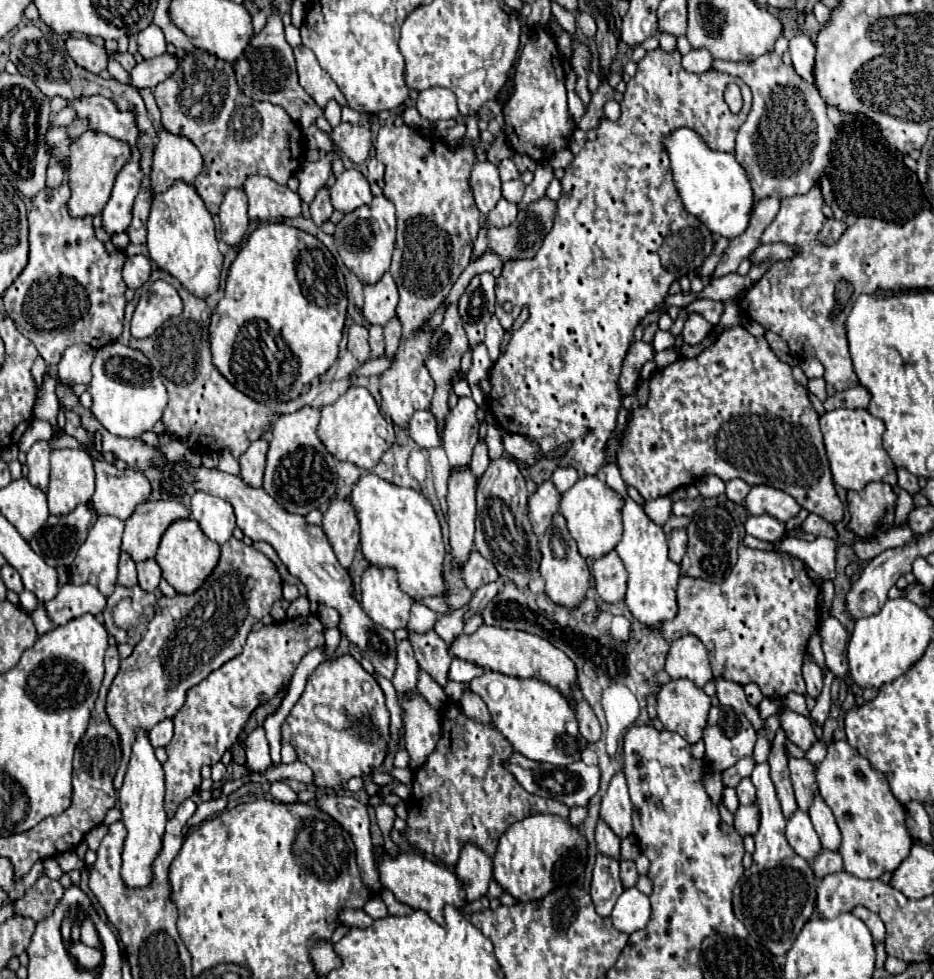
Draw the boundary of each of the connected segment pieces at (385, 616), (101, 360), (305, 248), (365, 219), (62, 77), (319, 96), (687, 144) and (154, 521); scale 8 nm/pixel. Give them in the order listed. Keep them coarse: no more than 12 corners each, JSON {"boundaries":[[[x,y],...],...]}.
{"boundaries":[[[368,566],[364,612],[388,630],[406,628],[412,598],[392,568]],[[110,342],[92,364],[92,414],[136,438],[162,418],[148,358]],[[260,224],[210,322],[212,362],[288,402],[338,358],[330,250]],[[386,196],[344,214],[336,248],[364,284],[388,268],[396,208]],[[18,28],[10,60],[48,98],[108,96],[140,124],[142,188],[130,242],[146,242],[156,130],[138,90],[72,64],[64,34]],[[294,48],[300,86],[318,106],[346,100],[314,52]],[[690,128],[664,140],[686,210],[744,234],[756,204],[744,166]],[[176,500],[140,504],[122,550],[154,558],[162,534],[190,510]]]}

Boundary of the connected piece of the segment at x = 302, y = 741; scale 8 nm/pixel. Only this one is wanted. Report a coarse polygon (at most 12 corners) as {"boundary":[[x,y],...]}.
{"boundary":[[352,656],[320,664],[282,724],[316,786],[386,758],[382,688]]}

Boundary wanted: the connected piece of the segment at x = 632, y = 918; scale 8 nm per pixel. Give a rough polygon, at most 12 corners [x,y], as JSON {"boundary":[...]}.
{"boundary":[[638,888],[618,898],[612,916],[616,930],[646,928],[650,900]]}

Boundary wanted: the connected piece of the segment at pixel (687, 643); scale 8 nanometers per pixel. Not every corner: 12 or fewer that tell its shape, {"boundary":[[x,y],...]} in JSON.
{"boundary":[[692,634],[676,638],[666,656],[672,680],[700,688],[714,678],[708,652]]}

